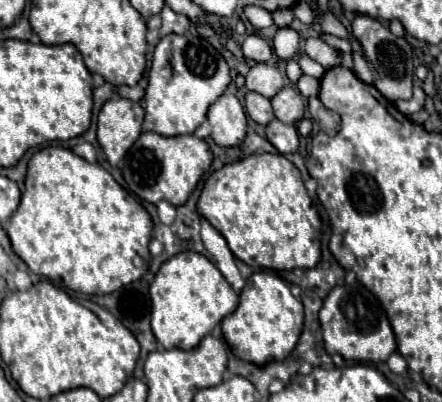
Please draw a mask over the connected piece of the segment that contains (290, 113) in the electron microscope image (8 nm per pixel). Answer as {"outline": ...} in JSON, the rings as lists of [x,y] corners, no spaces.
{"outline":[[[292,86],[282,88],[272,98],[272,108],[274,108],[274,116],[284,124],[296,124],[304,118],[304,100],[300,92]]]}

